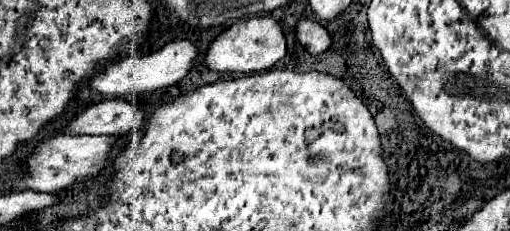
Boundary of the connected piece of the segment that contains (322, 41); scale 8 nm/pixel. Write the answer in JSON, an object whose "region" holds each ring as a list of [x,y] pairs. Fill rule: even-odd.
{"region":[[[311,19],[299,21],[297,39],[311,55],[321,55],[331,47],[331,37],[329,37],[327,29],[321,27],[317,21],[311,21]]]}

